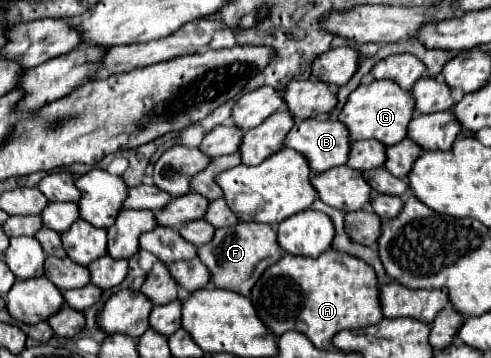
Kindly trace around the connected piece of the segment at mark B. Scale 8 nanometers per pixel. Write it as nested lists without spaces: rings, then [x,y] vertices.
[[[307,119],[295,123],[285,139],[285,147],[301,151],[309,159],[311,169],[323,173],[347,163],[351,137],[347,137],[347,129],[343,129],[341,121]]]

